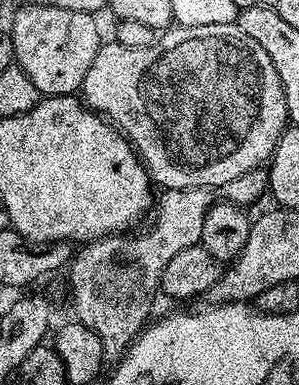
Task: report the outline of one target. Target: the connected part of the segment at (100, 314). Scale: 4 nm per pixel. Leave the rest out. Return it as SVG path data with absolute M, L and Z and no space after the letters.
M207 186L161 189L150 214L152 223L136 232L141 234L110 234L81 245L75 251L70 262L72 271L68 274L68 282L72 285L72 306L76 309L74 318L90 327L98 340L102 340L105 359L123 358L137 334L149 325L153 317L152 297L160 290L162 272L182 248L199 243L202 220L206 220L208 207L214 201L212 194Z

